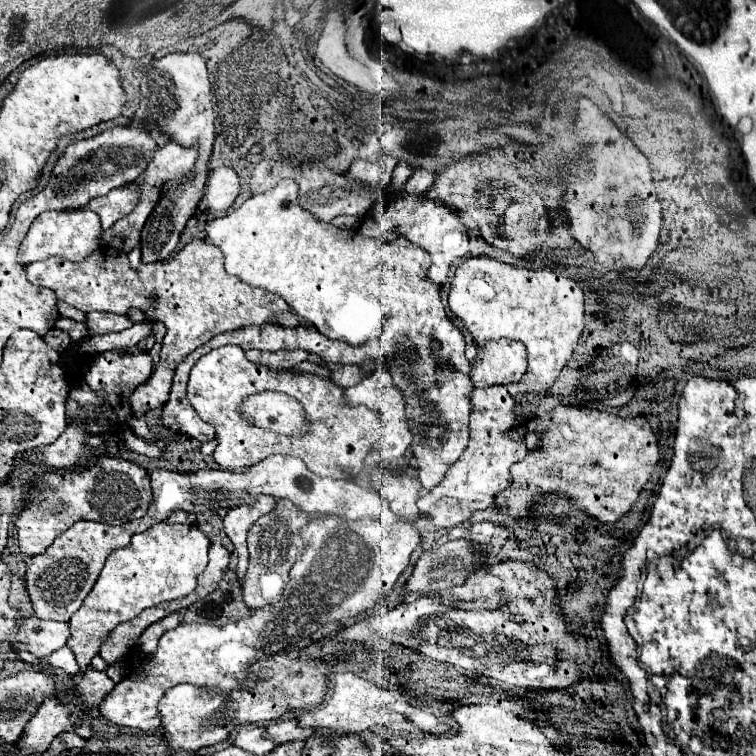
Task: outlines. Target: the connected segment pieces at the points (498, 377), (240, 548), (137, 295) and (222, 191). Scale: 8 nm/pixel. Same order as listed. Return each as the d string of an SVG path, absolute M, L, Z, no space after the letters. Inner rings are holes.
M498 340L498 342L488 342L482 348L478 348L478 360L472 364L472 382L476 388L488 388L492 384L510 384L516 382L524 376L526 372L526 346L522 342L514 340Z
M258 496L258 500L254 504L242 504L238 508L232 508L226 516L224 516L224 532L226 536L232 540L236 552L238 552L238 580L242 582L246 568L248 568L248 548L246 548L246 534L250 530L250 526L264 514L270 512L270 508L274 508L276 500L272 496Z
M198 238L186 244L172 260L142 264L138 270L130 268L128 256L122 250L100 246L82 262L70 262L58 256L38 260L26 268L26 274L32 284L52 288L58 300L64 300L82 312L100 310L128 314L130 308L148 306L148 298L154 298L150 308L154 308L156 320L166 324L166 336L162 342L164 348L160 352L160 362L154 366L150 380L130 396L132 410L138 416L168 400L176 366L188 352L208 342L214 334L244 326L278 324L276 316L290 312L290 306L280 296L262 288L252 288L240 278L228 276L224 272L224 256L220 248Z
M220 166L208 174L208 186L204 192L204 210L208 212L226 212L240 192L238 174L232 168Z

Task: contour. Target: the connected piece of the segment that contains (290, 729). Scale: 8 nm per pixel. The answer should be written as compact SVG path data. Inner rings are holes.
M278 720L266 728L266 738L270 738L276 744L306 740L308 736L312 736L312 728L300 728L296 720Z

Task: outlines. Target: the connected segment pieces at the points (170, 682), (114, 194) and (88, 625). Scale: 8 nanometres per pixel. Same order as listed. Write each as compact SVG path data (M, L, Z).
M380 468L374 470L372 486L380 494L388 496L392 510L408 522L352 522L338 516L310 520L310 524L302 530L302 538L308 548L294 562L290 582L278 604L260 608L248 618L228 622L224 626L182 622L174 630L168 630L160 638L158 650L152 654L150 662L134 672L135 680L130 674L102 700L102 716L118 726L130 726L146 732L154 730L162 722L158 702L176 684L186 682L194 686L208 686L218 692L240 688L238 680L250 676L248 668L252 662L300 642L328 622L352 618L360 612L372 610L380 600L388 598L400 574L408 568L410 554L420 544L420 532L412 526L412 520L418 516L416 500L420 498L422 488L418 476L412 478L404 472L396 472L392 482L380 484Z
M126 184L122 188L116 188L112 190L108 196L102 196L102 198L94 198L86 204L88 210L96 212L102 220L102 228L110 228L116 220L120 220L122 216L126 216L134 204L136 204L136 198L138 198L138 192L134 186Z
M162 522L146 532L134 534L126 548L114 550L100 572L92 592L70 618L68 648L74 652L80 670L88 670L106 636L126 620L132 620L150 606L184 598L196 588L196 578L208 564L210 540L192 524Z

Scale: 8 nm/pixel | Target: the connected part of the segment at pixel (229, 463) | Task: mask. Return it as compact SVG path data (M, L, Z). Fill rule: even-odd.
M238 346L216 348L194 364L188 380L188 400L202 420L216 426L216 438L220 444L214 450L214 460L226 470L250 468L270 454L290 454L302 458L304 464L320 476L352 480L358 476L362 460L372 444L378 442L382 432L380 416L368 408L350 408L344 402L344 390L330 380L312 374L294 374L292 370L276 372L272 368L254 364ZM264 390L282 392L300 400L308 422L308 432L286 436L250 424L250 420L242 416L242 400Z

